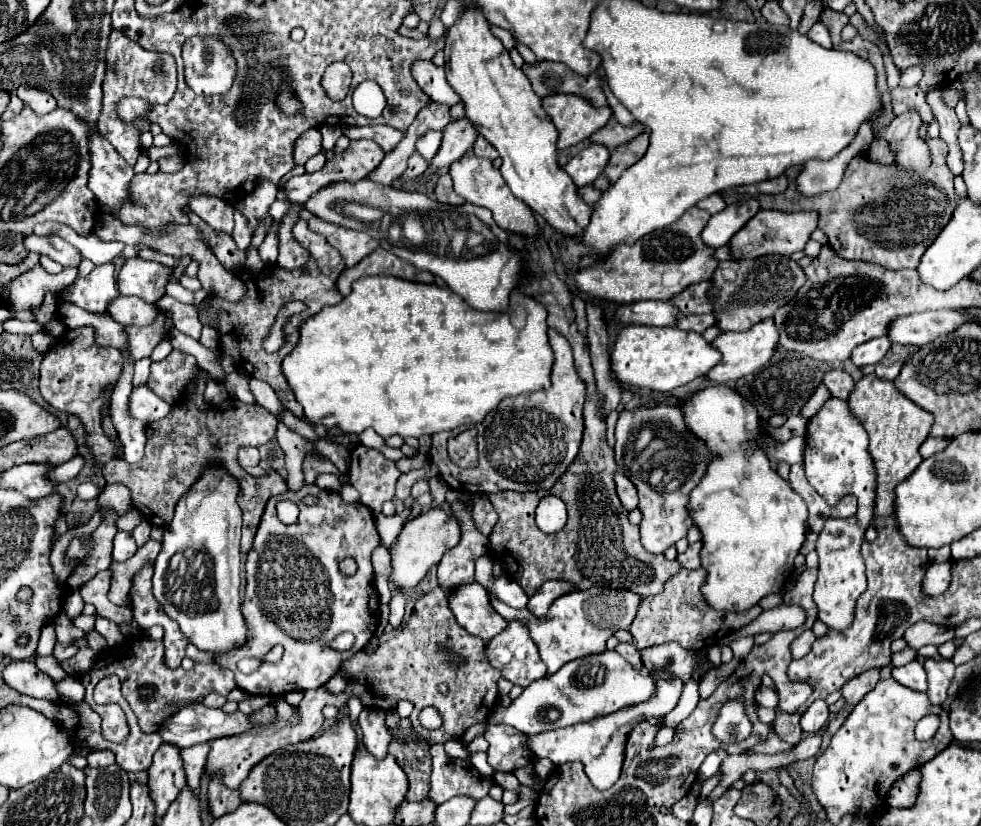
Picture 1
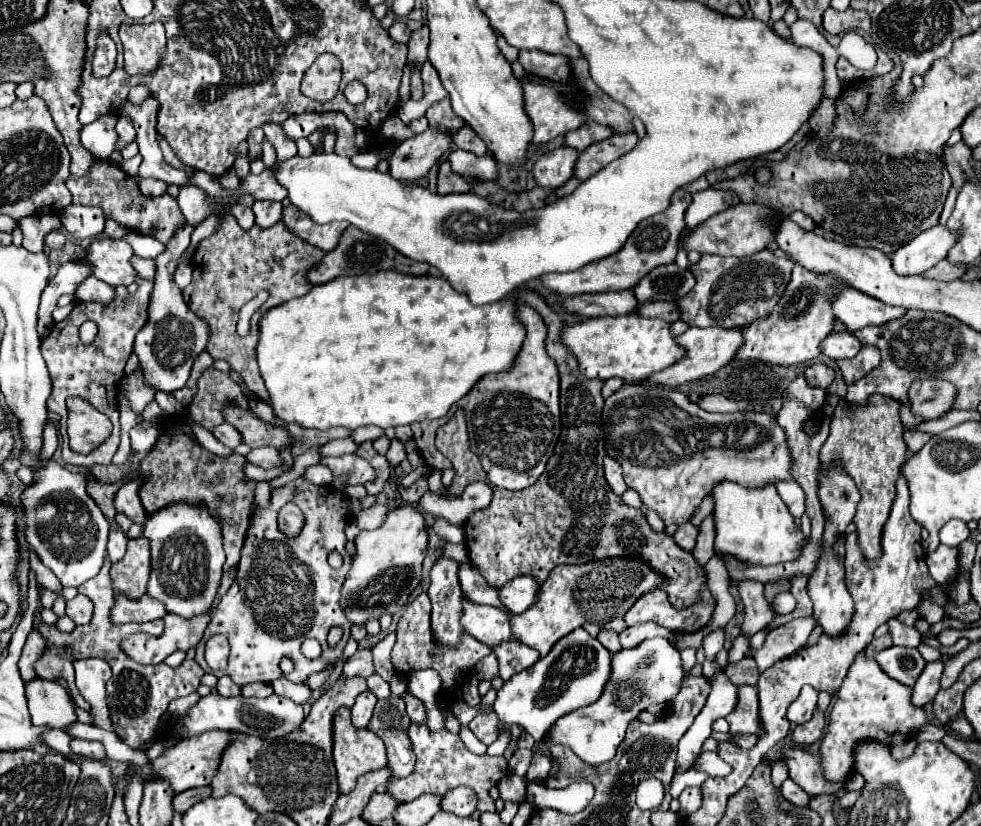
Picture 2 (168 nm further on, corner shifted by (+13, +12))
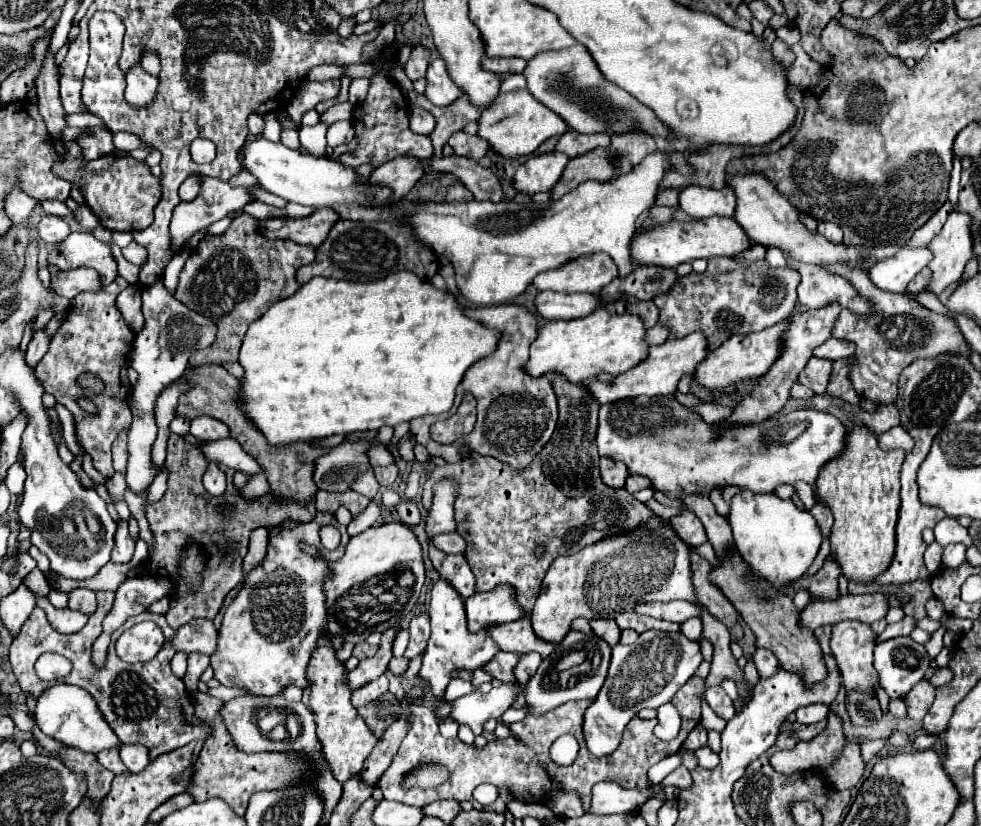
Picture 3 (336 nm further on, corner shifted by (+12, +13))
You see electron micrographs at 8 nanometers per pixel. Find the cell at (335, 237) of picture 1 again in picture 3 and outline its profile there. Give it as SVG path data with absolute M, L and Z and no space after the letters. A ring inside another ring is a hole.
M318 209L308 217L302 219L288 219L288 217L274 217L262 219L258 229L268 239L290 239L294 243L318 247L332 225L338 221L338 213L334 209Z

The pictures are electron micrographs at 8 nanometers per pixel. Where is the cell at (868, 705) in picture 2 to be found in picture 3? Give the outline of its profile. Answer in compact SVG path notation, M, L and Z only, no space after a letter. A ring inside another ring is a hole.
M840 621L834 625L832 653L844 677L846 691L876 691L876 671L872 667L874 631L860 621Z

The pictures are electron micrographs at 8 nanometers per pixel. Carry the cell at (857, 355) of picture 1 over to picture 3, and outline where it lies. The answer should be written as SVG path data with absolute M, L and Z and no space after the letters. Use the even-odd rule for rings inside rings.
M830 337L830 339L824 341L820 347L814 349L814 355L816 355L816 357L822 357L822 359L830 359L830 361L844 359L844 357L852 357L852 355L854 355L854 343Z

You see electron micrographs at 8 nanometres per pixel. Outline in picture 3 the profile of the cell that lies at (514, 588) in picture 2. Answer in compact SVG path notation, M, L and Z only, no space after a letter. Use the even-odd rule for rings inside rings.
M498 587L488 593L474 593L464 601L468 629L478 633L482 629L490 629L502 623L516 621L524 615L524 609L516 603L512 587Z

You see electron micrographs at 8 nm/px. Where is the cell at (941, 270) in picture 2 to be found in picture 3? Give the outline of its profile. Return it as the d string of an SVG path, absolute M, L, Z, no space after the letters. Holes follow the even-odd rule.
M924 267L924 269L908 283L908 293L920 293L920 291L928 285L928 281L930 281L930 269Z

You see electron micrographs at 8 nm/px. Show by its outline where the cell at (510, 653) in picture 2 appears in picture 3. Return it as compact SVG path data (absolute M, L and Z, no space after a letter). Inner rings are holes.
M526 653L522 655L522 659L518 661L516 669L514 669L514 675L520 683L528 683L528 679L534 675L534 671L540 667L542 663L542 657L538 653Z

